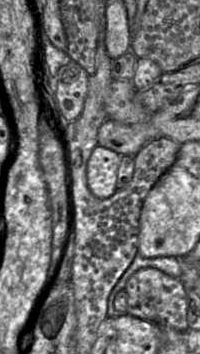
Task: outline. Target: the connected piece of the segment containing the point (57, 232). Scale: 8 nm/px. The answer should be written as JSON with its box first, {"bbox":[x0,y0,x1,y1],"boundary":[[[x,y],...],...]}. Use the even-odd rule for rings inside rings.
{"bbox":[39,120,69,285],"boundary":[[[39,120],[39,163],[46,182],[50,208],[52,212],[52,255],[51,263],[48,270],[48,285],[52,284],[58,265],[61,261],[64,246],[67,239],[69,227],[69,207],[68,207],[68,194],[67,184],[65,179],[65,168],[63,161],[63,151],[57,138],[49,126],[44,125]]]}

